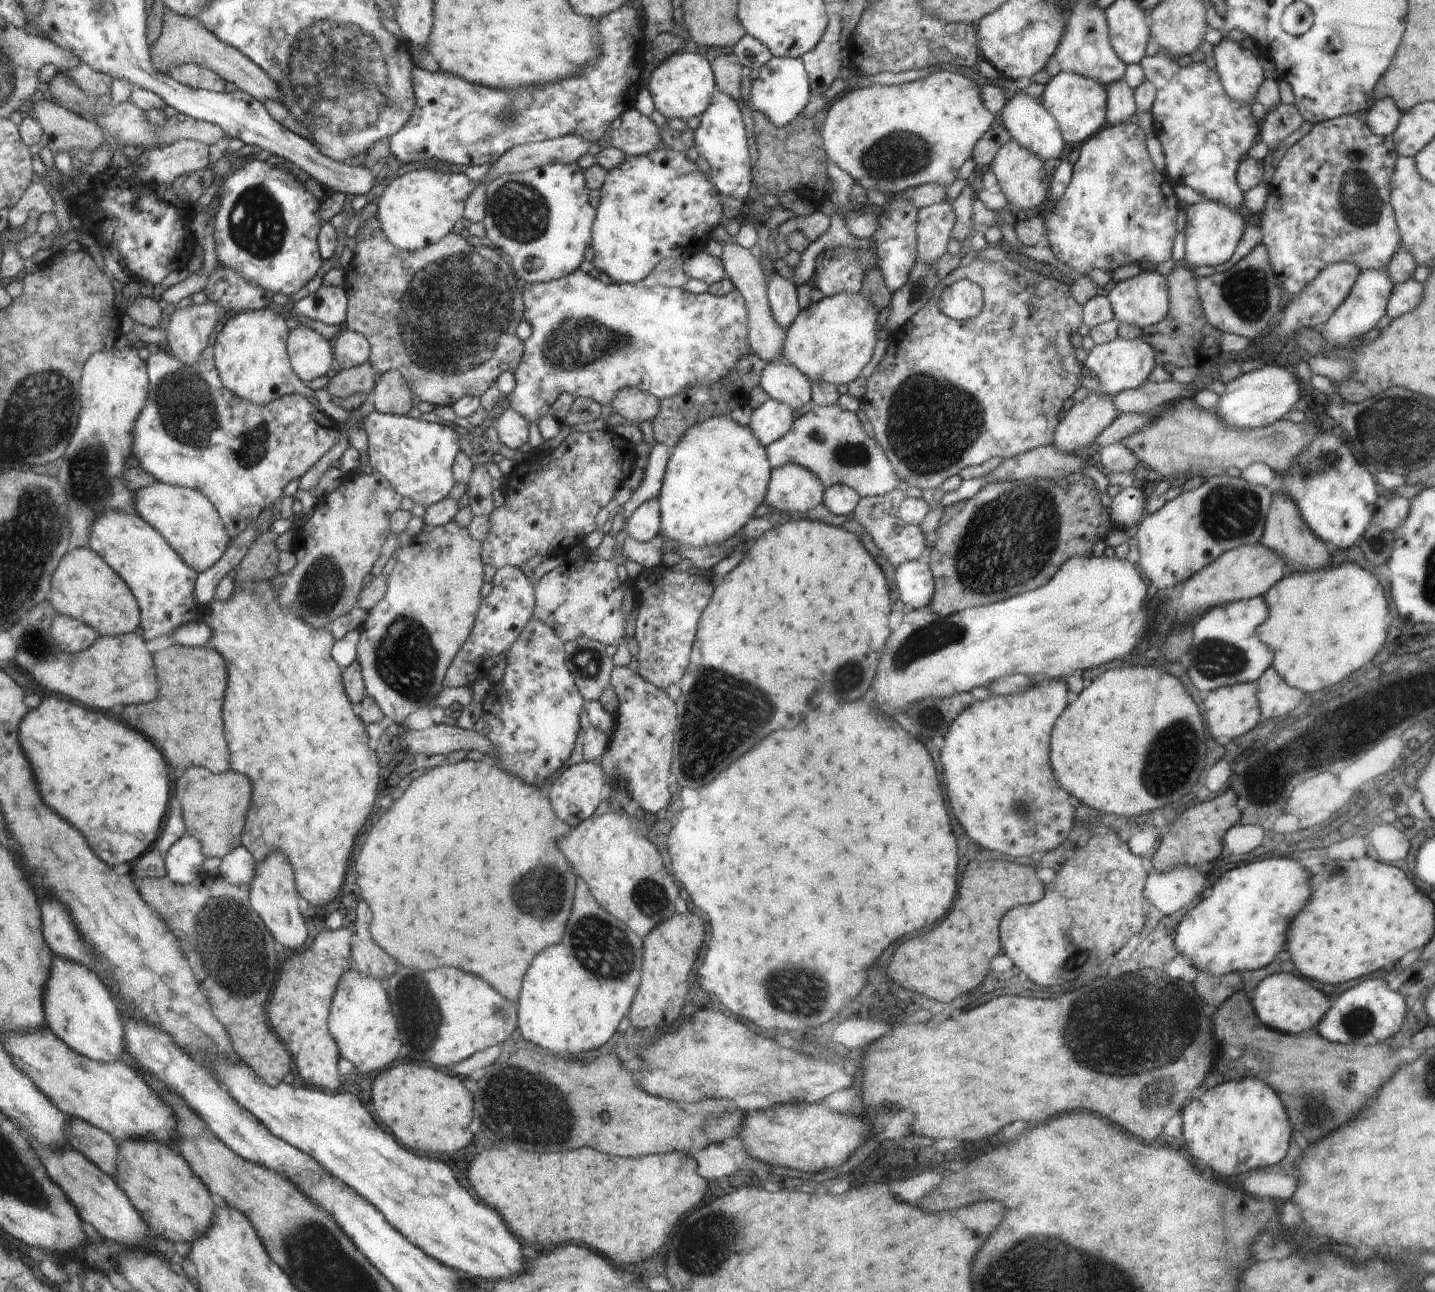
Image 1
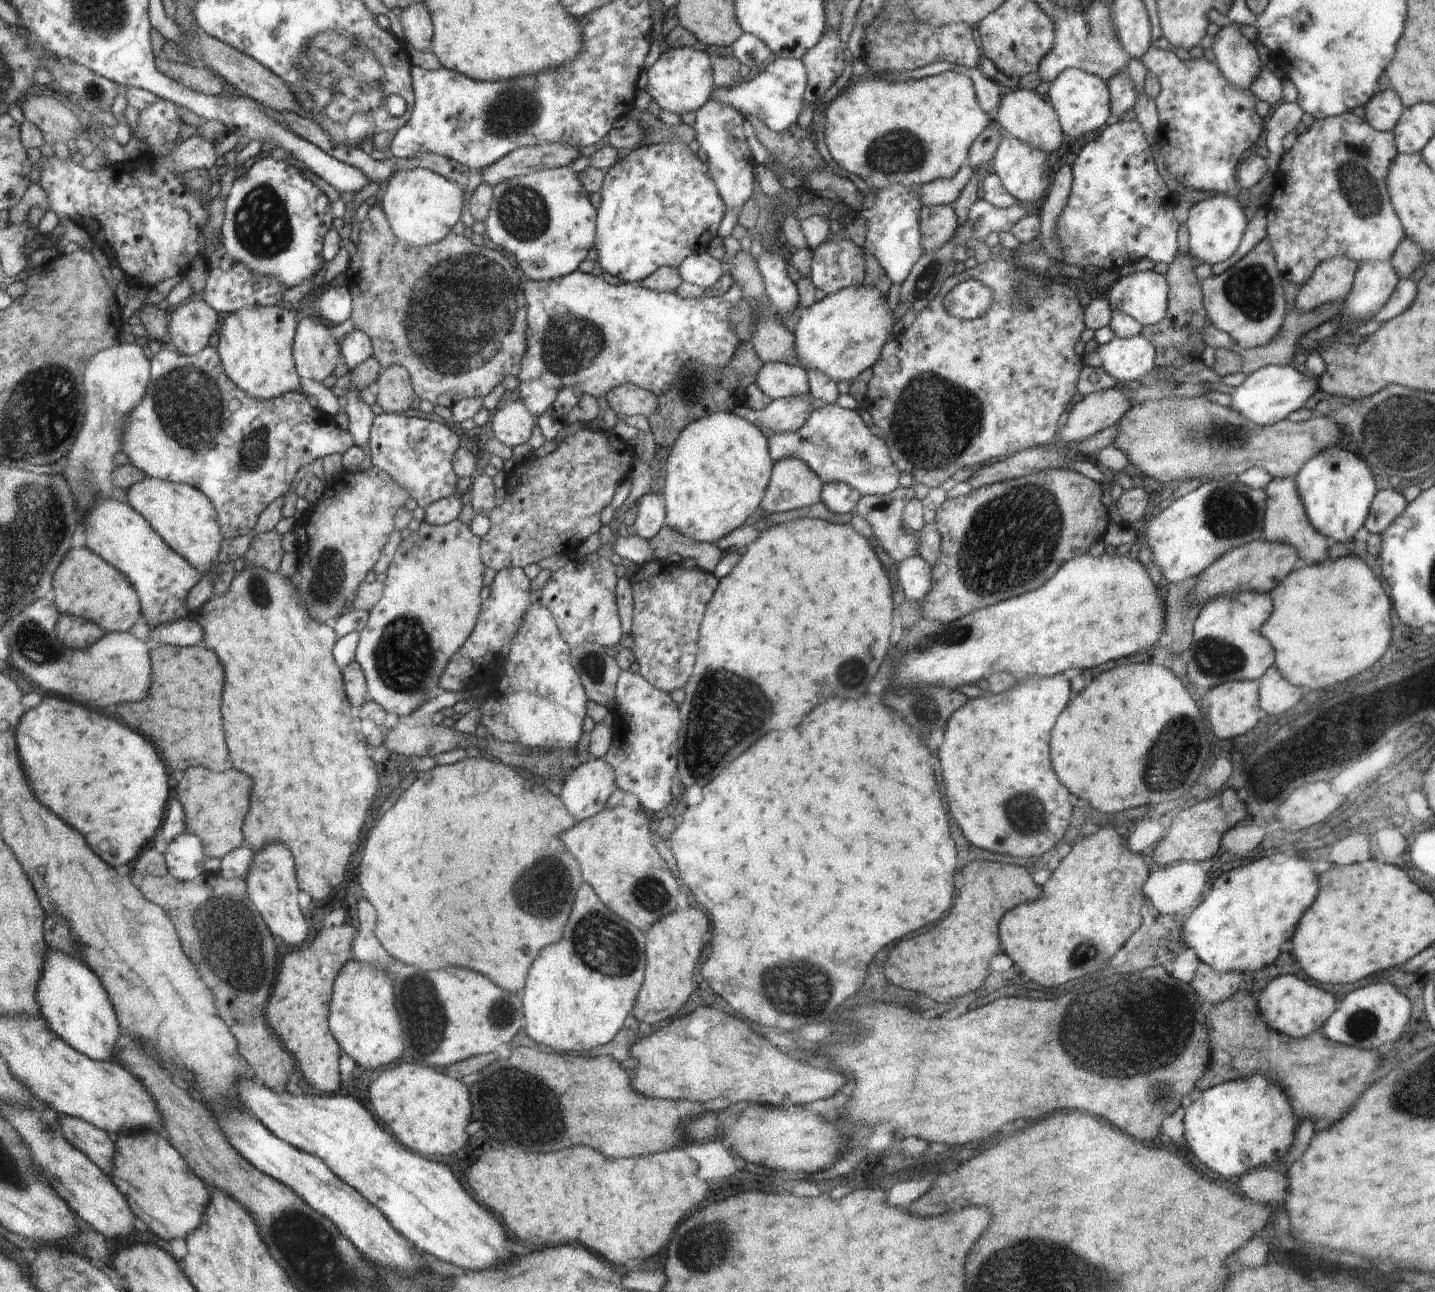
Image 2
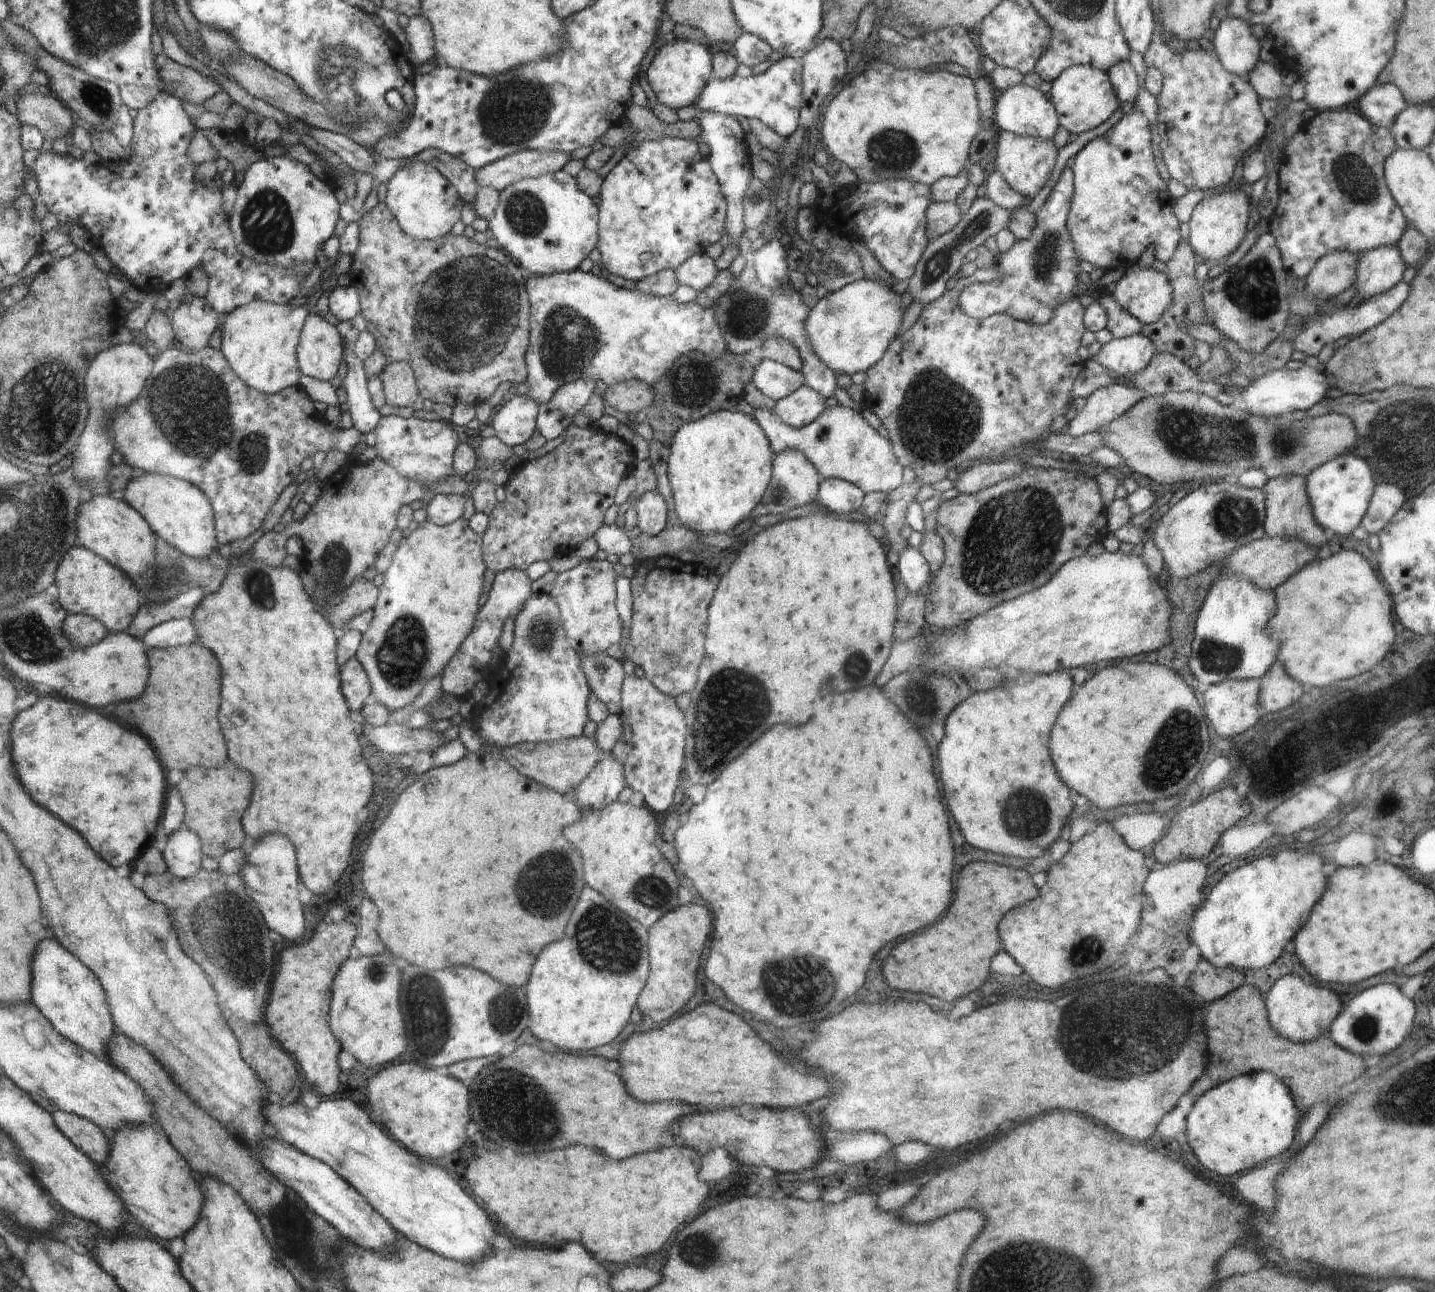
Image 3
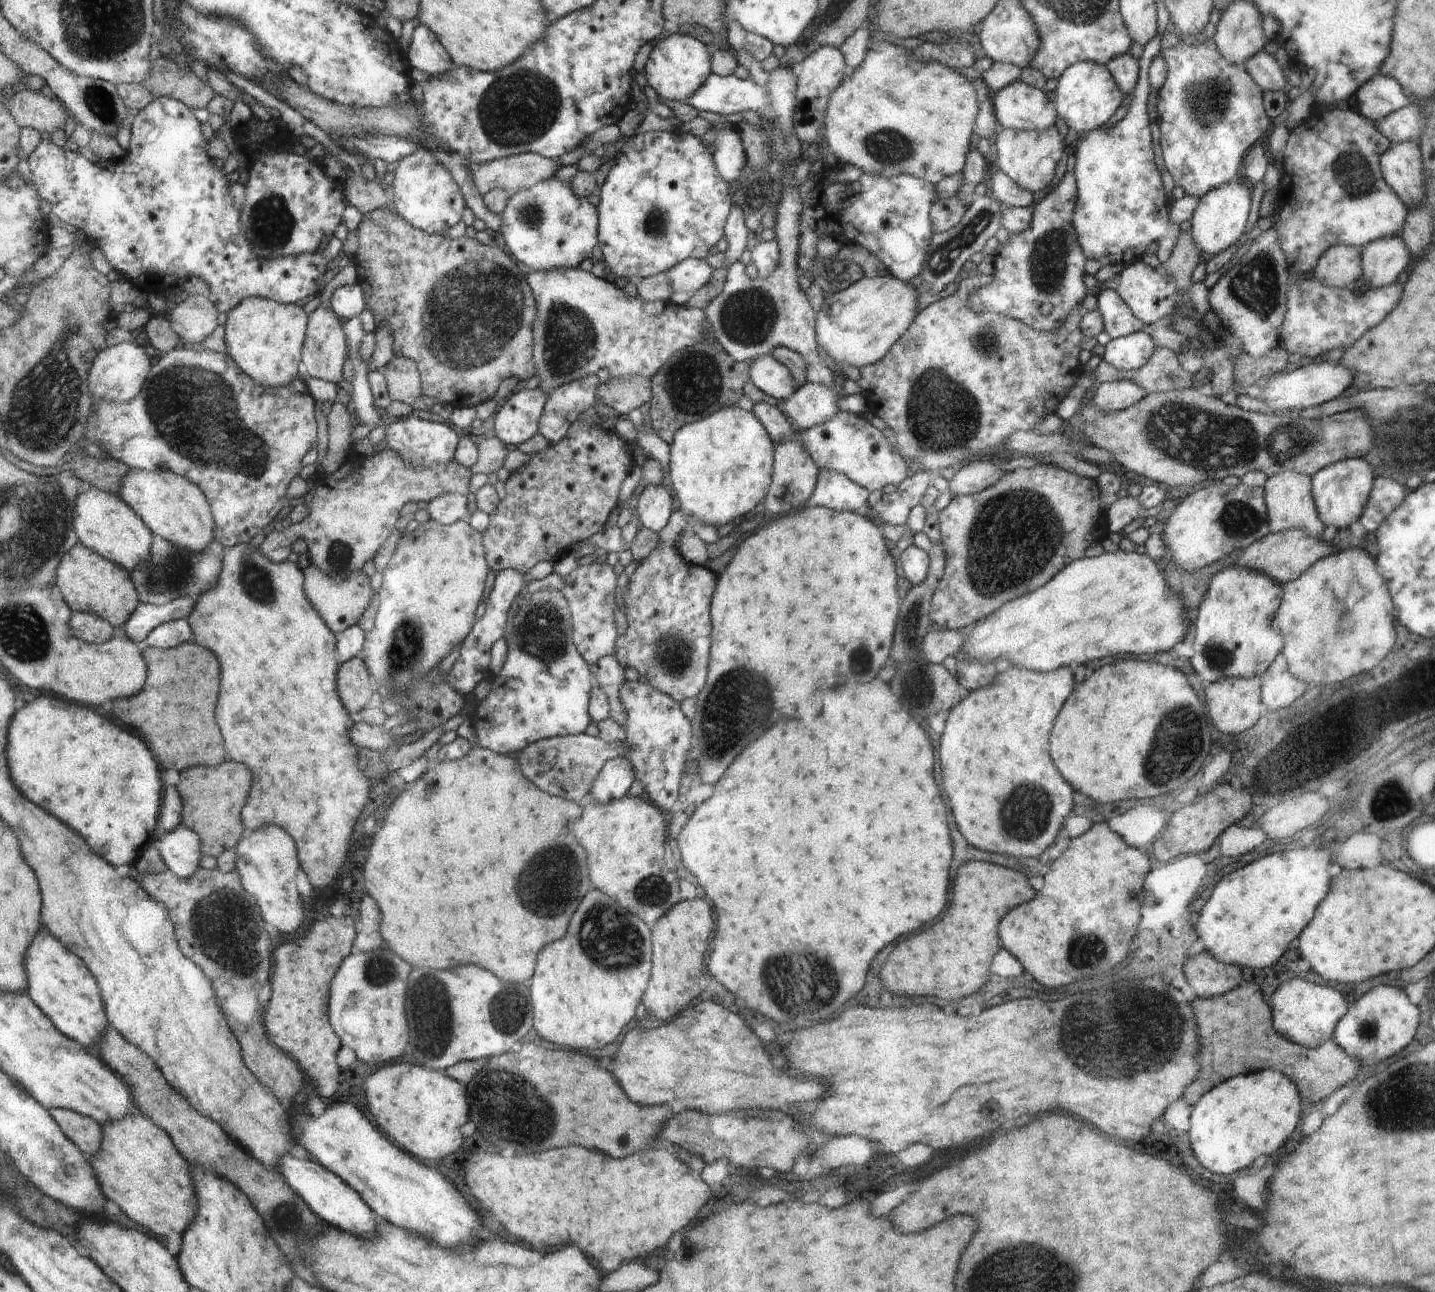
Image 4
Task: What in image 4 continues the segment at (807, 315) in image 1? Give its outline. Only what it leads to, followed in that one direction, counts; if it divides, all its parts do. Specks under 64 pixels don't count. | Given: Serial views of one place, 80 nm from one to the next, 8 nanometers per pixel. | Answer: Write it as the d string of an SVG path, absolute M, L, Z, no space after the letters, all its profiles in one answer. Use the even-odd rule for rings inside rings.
M891 274L861 277L846 289L835 292L820 306L814 320L816 344L834 360L858 369L885 359L893 345L913 325L918 296L914 288Z

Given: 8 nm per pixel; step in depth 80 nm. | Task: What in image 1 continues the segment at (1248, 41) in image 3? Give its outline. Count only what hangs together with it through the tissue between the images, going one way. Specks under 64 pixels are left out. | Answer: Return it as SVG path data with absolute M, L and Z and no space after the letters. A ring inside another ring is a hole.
M1226 36L1213 46L1217 73L1222 86L1235 103L1252 104L1264 78L1260 58Z

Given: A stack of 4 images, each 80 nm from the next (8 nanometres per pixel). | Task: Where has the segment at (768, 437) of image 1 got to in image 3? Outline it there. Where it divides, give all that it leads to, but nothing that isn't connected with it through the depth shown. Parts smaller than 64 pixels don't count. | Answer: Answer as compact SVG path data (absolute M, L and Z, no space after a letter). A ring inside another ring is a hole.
M804 385L789 396L776 401L772 414L792 428L803 428L814 422L826 409L826 399Z

